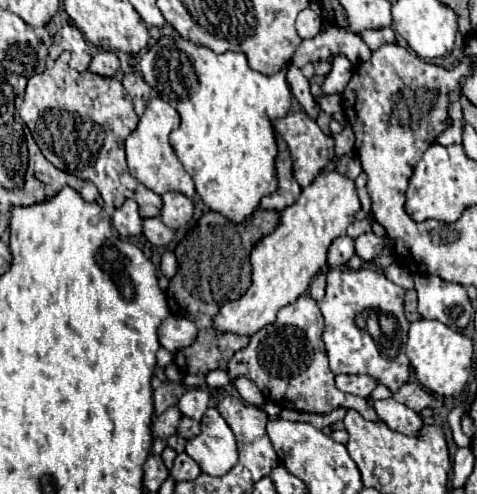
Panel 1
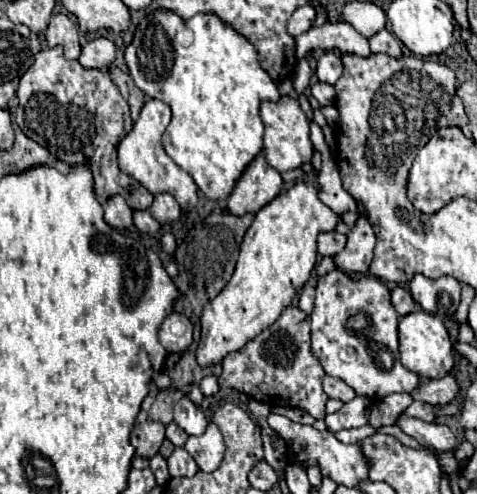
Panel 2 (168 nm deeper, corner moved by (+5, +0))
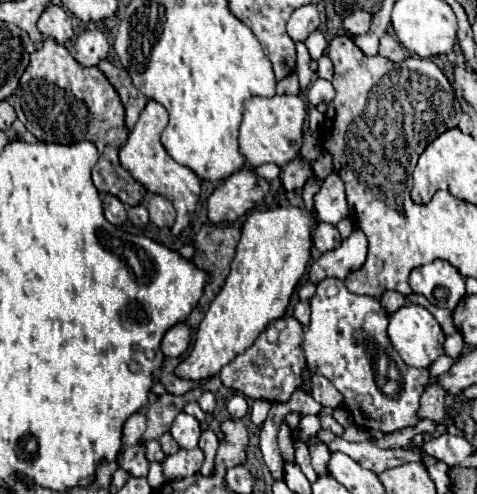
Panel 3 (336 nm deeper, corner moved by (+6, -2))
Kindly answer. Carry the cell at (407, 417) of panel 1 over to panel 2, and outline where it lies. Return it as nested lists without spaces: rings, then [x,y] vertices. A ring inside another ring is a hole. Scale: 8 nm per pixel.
[[[400,416],[398,418],[398,426],[410,434],[412,438],[416,438],[422,446],[426,448],[434,448],[434,450],[456,450],[458,442],[454,444],[454,434],[448,426],[442,424],[430,424],[418,418],[408,418],[408,416]]]

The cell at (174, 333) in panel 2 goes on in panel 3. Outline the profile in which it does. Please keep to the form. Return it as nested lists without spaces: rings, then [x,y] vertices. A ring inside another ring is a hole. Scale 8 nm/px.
[[[185,322],[175,324],[173,328],[169,328],[161,340],[161,350],[165,356],[181,356],[187,348],[189,348],[189,326]]]

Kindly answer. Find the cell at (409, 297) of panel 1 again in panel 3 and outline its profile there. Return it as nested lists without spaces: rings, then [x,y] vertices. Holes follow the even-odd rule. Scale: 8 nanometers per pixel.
[[[383,292],[381,304],[389,314],[395,314],[399,308],[403,308],[407,304],[407,298],[401,292]]]

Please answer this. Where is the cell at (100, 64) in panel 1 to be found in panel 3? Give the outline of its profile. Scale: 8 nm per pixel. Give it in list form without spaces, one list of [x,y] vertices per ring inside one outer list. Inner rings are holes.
[[[87,30],[75,42],[75,60],[81,66],[97,66],[101,60],[107,58],[109,48],[109,40],[103,32]]]

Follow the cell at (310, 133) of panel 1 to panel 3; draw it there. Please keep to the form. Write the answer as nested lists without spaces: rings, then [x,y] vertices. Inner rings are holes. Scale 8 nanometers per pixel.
[[[253,96],[245,102],[243,124],[239,130],[239,146],[247,162],[257,168],[261,164],[273,162],[285,166],[299,156],[303,146],[303,122],[305,122],[305,102],[299,96],[273,96],[259,98]]]

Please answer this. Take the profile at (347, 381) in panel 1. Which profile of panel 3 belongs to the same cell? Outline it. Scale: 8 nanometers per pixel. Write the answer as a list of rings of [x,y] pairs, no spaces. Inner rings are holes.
[[[313,374],[311,376],[311,382],[313,382],[313,388],[311,388],[311,396],[323,404],[325,408],[337,408],[343,404],[343,396],[341,392],[337,392],[337,388],[333,388],[333,384],[321,376],[321,374]]]

